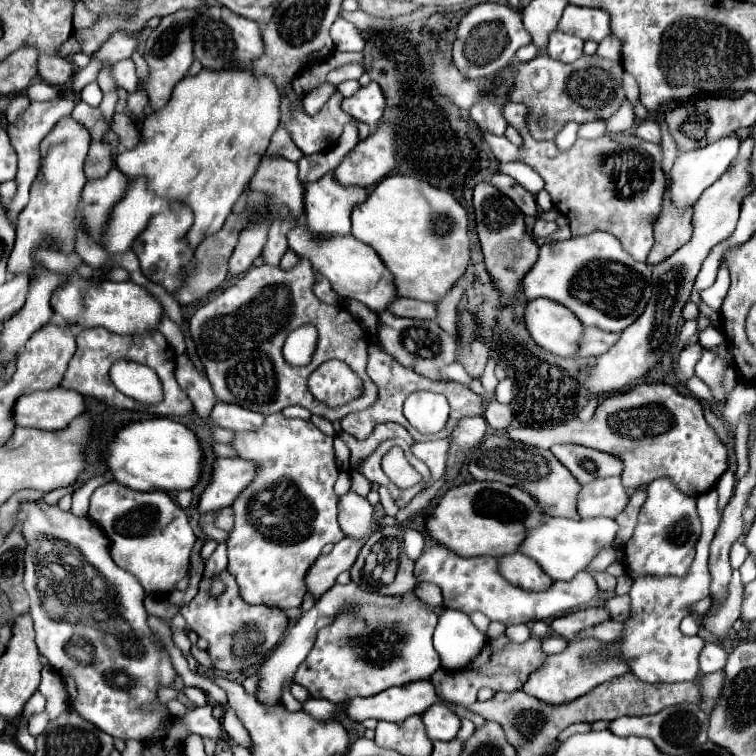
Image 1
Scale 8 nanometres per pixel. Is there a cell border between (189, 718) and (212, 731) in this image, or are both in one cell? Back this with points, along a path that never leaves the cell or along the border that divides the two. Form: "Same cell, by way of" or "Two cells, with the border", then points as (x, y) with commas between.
Same cell, by way of (201, 727)

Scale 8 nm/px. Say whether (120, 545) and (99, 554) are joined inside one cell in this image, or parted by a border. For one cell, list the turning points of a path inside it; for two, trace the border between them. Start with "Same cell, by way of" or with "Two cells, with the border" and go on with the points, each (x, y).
Two cells, with the border (88, 517), (99, 528), (102, 528), (103, 532), (109, 537), (110, 555), (115, 564), (118, 564), (125, 572), (133, 574), (142, 584), (146, 595)

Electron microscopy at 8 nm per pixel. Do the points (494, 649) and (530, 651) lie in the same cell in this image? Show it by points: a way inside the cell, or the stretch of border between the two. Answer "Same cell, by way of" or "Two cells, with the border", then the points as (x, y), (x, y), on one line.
Same cell, by way of (512, 654)

